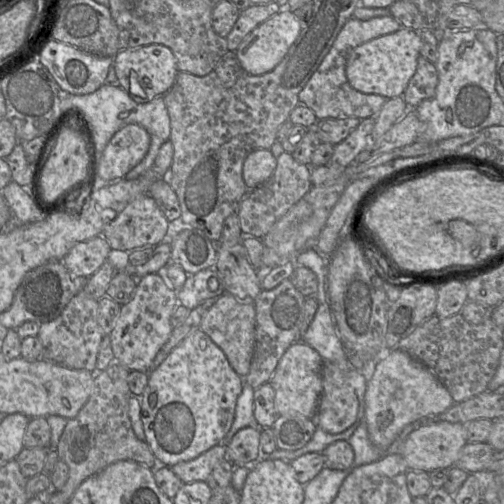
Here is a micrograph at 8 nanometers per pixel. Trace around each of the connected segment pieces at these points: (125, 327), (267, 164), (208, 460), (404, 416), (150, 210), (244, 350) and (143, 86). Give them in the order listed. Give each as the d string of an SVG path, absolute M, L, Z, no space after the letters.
M163 273L148 274L137 280L137 287L131 300L122 305L117 321L110 333L115 361L130 371L151 371L151 366L173 327L170 318L179 304L177 291L168 283Z
M258 149L250 152L242 168L243 179L248 190L266 182L275 171L276 163L277 158L270 150Z
M218 444L197 458L180 462L170 468L184 484L206 481L214 467L225 458L227 458L226 445Z
M397 347L380 357L367 382L364 401L369 439L382 451L391 446L408 424L435 419L454 404L451 394L434 372Z
M149 194L132 200L103 230L112 250L134 251L166 240L169 221Z
M225 293L205 311L200 329L224 352L234 371L245 378L250 371L255 350L256 311L254 303L240 302L233 295Z
M149 44L119 50L114 56L114 70L120 87L137 103L147 103L164 96L174 85L178 74L177 61L172 50L163 44Z

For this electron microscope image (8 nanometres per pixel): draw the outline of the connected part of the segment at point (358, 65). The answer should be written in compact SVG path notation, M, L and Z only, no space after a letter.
M402 27L354 48L346 61L346 76L350 86L358 92L379 95L386 99L401 97L416 72L422 41L419 34Z

